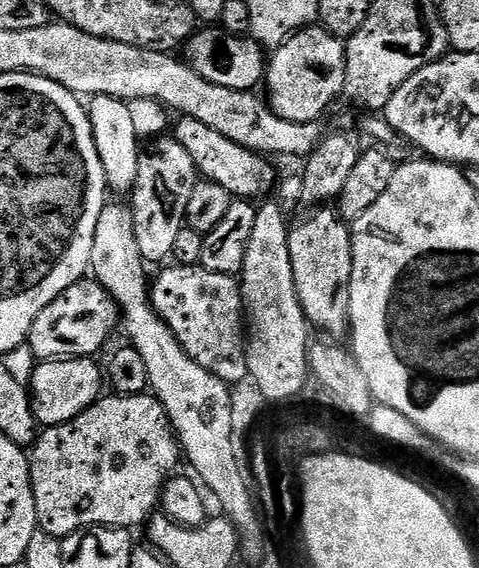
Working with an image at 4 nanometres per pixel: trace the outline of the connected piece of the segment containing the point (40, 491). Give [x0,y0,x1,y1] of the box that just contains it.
[28,395,180,539]

